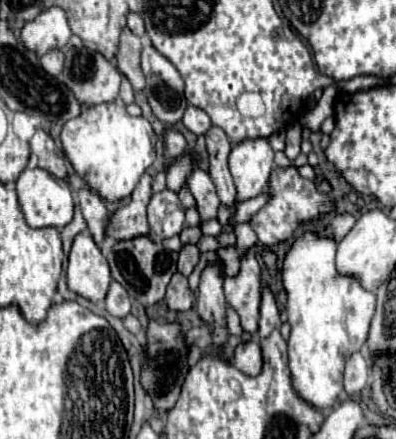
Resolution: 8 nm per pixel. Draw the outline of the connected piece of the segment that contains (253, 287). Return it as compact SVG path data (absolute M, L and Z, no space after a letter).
M257 247L249 255L239 255L239 273L225 277L223 291L227 303L241 317L241 327L247 333L257 331L259 301L261 301L261 265L257 261Z

